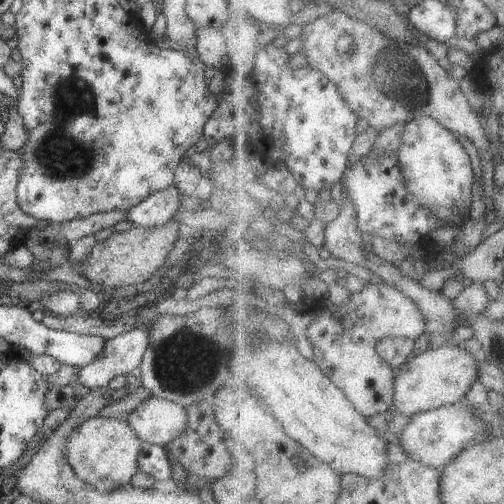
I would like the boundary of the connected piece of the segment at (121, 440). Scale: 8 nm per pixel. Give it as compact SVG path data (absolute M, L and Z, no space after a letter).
M96 415L82 422L76 432L68 436L65 442L65 459L80 480L91 484L100 492L112 492L112 488L130 484L132 476L138 472L138 456L144 444L140 438L136 438L134 430L123 418Z

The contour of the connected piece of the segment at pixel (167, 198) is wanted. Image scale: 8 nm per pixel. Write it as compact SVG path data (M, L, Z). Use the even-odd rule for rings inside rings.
M170 186L154 192L130 210L125 210L126 220L147 229L171 225L175 214L181 210L182 203L183 198L178 189Z

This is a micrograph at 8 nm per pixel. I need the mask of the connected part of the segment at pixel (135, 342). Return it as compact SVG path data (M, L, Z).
M148 329L131 330L120 336L105 340L102 354L83 366L73 382L90 390L105 388L118 375L137 373L138 363L143 358L150 342Z

